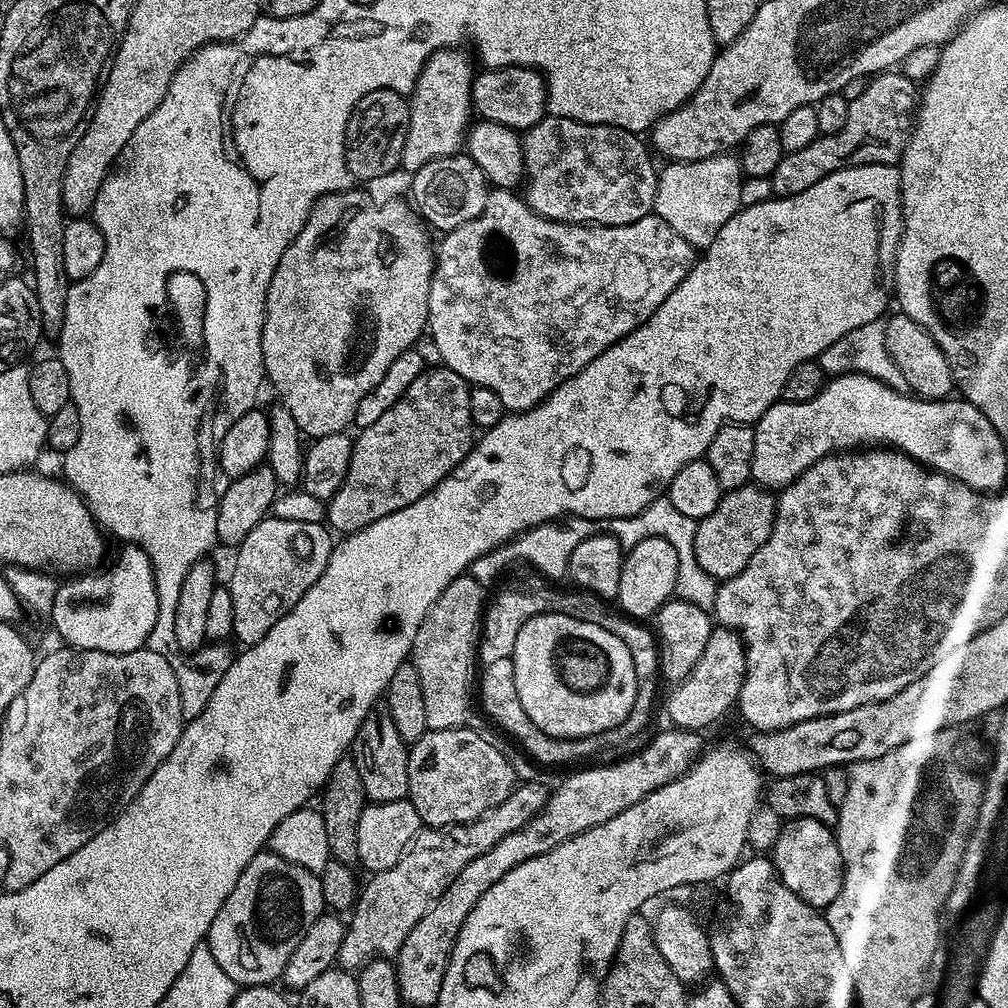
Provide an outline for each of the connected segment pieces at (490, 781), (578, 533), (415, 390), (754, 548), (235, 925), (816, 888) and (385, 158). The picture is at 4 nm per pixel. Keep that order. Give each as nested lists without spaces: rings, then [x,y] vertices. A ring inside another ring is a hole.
[[[467,727],[451,728],[450,730],[429,730],[425,732],[424,736],[415,740],[408,749],[408,773],[410,774],[410,782],[408,783],[408,795],[406,798],[412,803],[414,810],[418,810],[418,818],[421,825],[429,828],[446,829],[452,825],[470,823],[472,820],[477,820],[484,812],[498,806],[499,803],[505,802],[506,798],[512,794],[513,789],[518,784],[518,779],[511,768],[510,760],[507,760],[497,747],[490,746],[474,729]]]
[[[565,516],[558,520],[550,520],[536,528],[529,528],[521,536],[501,545],[500,548],[492,548],[486,554],[482,554],[472,564],[470,575],[479,584],[491,586],[515,560],[525,560],[526,563],[533,564],[544,576],[552,576],[555,572],[563,573],[568,566],[570,550],[574,550],[574,546],[578,546],[582,538],[592,535],[593,531],[593,521],[581,516]]]
[[[443,366],[429,367],[414,382],[410,382],[410,390],[374,422],[374,426],[359,429],[350,454],[350,470],[346,470],[346,478],[342,486],[333,494],[326,504],[326,524],[333,533],[347,534],[357,532],[370,522],[378,522],[378,518],[386,518],[386,514],[394,514],[394,510],[402,510],[402,506],[410,506],[410,502],[418,502],[442,478],[446,478],[466,458],[466,454],[474,443],[474,425],[470,418],[470,385],[468,381],[454,374],[454,370]]]
[[[755,482],[727,489],[718,506],[714,506],[714,514],[702,518],[696,525],[694,558],[698,558],[698,566],[717,582],[742,574],[750,558],[754,558],[766,538],[770,538],[776,524],[776,501],[777,497],[769,489],[761,488]]]
[[[265,850],[250,858],[238,886],[222,902],[222,910],[210,922],[206,946],[214,954],[214,962],[230,974],[237,986],[272,986],[283,977],[284,963],[294,946],[302,942],[308,927],[325,908],[317,873]]]
[[[803,815],[785,823],[781,827],[778,842],[772,847],[770,859],[776,866],[776,873],[780,875],[780,881],[786,886],[790,886],[790,890],[794,890],[794,894],[798,894],[798,898],[802,898],[810,907],[824,910],[827,909],[830,902],[834,902],[834,898],[838,898],[844,881],[844,859],[838,850],[836,833],[829,825]]]
[[[379,88],[356,103],[346,126],[344,153],[353,181],[380,180],[400,168],[402,150],[406,146],[406,130],[410,122],[409,101],[401,93]]]

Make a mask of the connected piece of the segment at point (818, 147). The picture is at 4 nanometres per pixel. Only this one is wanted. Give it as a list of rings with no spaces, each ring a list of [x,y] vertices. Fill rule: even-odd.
[[[889,70],[867,81],[858,98],[848,101],[846,126],[832,136],[817,136],[810,146],[789,152],[772,171],[772,191],[776,196],[793,196],[810,190],[814,182],[822,182],[826,174],[834,174],[843,168],[853,168],[863,164],[896,164],[908,137],[912,135],[918,111],[917,81],[903,75],[900,70]]]

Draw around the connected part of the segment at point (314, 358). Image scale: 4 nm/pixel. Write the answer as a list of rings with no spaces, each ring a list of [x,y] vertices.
[[[345,190],[323,196],[316,201],[308,216],[306,226],[290,242],[286,254],[278,262],[274,270],[274,278],[270,278],[270,290],[266,294],[264,307],[264,325],[262,326],[262,358],[267,383],[276,387],[279,403],[286,405],[290,414],[294,414],[294,422],[298,422],[301,433],[305,437],[315,438],[326,434],[338,434],[345,431],[356,419],[358,402],[366,398],[374,386],[386,375],[386,369],[408,348],[413,347],[420,335],[425,335],[428,327],[428,299],[430,298],[430,282],[434,267],[434,244],[428,241],[429,229],[423,219],[414,211],[413,205],[404,200],[371,200],[364,192]]]

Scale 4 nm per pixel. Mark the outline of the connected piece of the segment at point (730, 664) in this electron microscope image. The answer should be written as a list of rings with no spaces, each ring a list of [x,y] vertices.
[[[713,627],[710,642],[706,642],[706,650],[698,658],[698,666],[668,696],[668,716],[672,719],[669,721],[677,728],[689,730],[705,730],[718,723],[731,708],[733,711],[737,707],[745,670],[746,654],[740,635],[729,628]]]

